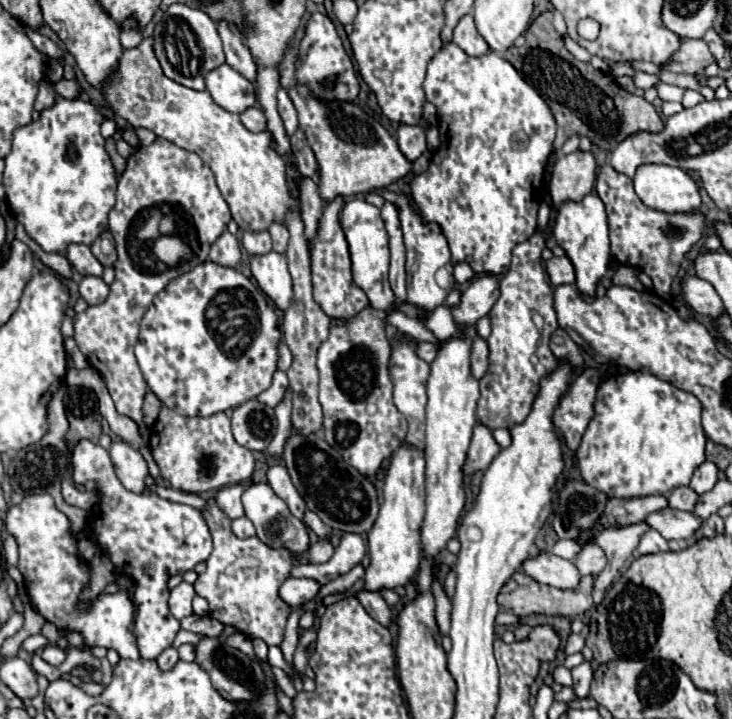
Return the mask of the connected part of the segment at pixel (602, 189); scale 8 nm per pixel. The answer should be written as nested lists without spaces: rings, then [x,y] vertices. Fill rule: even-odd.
[[[604,164],[596,176],[596,194],[606,206],[612,258],[618,264],[634,266],[648,274],[654,282],[654,292],[670,300],[672,282],[686,258],[686,252],[700,240],[704,226],[708,224],[702,214],[666,214],[646,208],[632,188],[632,180],[626,174],[616,172],[610,164]]]

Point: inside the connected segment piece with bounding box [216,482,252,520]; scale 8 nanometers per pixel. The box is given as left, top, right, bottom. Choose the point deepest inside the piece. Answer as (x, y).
(228, 498)

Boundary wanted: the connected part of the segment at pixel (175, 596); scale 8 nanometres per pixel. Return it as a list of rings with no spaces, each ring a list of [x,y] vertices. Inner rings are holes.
[[[180,582],[176,588],[170,590],[170,600],[168,600],[168,606],[170,606],[170,612],[174,618],[184,618],[184,616],[190,616],[194,614],[192,612],[192,598],[196,596],[192,584],[188,582]]]

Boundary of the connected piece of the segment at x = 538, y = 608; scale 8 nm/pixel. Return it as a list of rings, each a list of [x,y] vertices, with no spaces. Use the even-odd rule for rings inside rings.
[[[514,572],[510,576],[510,582],[506,582],[506,586],[502,586],[502,590],[498,594],[498,604],[506,612],[514,612],[518,616],[546,614],[546,616],[574,618],[574,616],[580,616],[592,608],[592,576],[582,576],[576,590],[560,590],[560,588],[550,588],[550,586],[538,584],[524,572]]]

